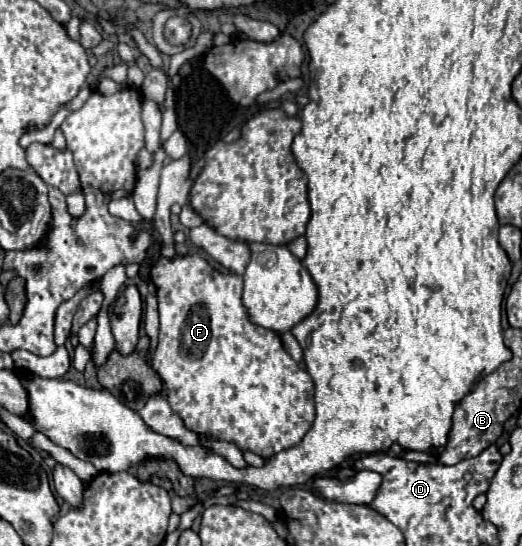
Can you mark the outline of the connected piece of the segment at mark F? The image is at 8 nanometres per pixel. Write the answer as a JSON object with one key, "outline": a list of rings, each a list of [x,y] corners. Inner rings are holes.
{"outline":[[[161,255],[151,269],[151,283],[157,291],[161,319],[153,365],[167,385],[171,409],[183,419],[185,427],[195,433],[213,435],[215,439],[233,441],[239,449],[253,451],[263,459],[297,445],[315,419],[313,381],[283,349],[279,335],[259,329],[247,319],[247,309],[242,303],[243,277],[223,274],[199,255]]]}

